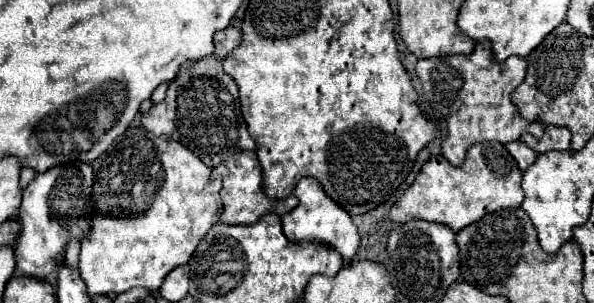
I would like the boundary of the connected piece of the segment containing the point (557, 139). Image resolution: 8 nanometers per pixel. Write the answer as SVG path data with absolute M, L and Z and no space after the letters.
M547 126L547 128L545 128L545 134L543 134L541 138L535 138L535 136L531 136L529 132L525 132L519 140L525 142L531 150L537 150L539 154L549 152L549 150L569 150L571 130L569 130L569 128Z

